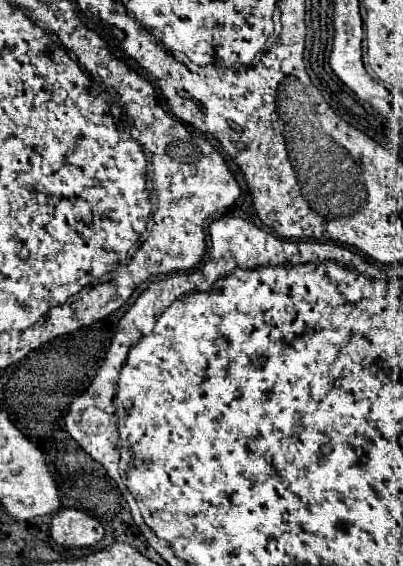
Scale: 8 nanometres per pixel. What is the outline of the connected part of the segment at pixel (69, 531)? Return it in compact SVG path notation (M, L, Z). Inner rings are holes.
M65 508L51 520L51 536L65 548L87 548L103 540L105 530L99 520L89 514L75 508Z

